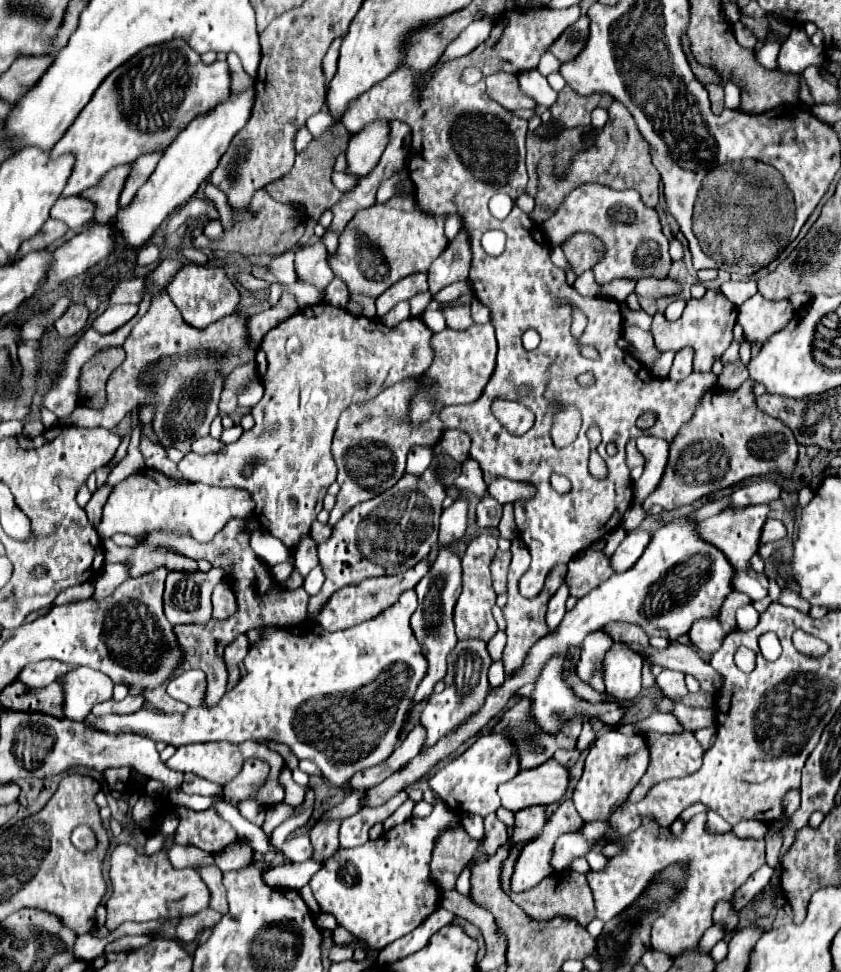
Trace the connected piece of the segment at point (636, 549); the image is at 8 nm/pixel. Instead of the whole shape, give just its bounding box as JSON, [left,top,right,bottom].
[610,529,650,571]

